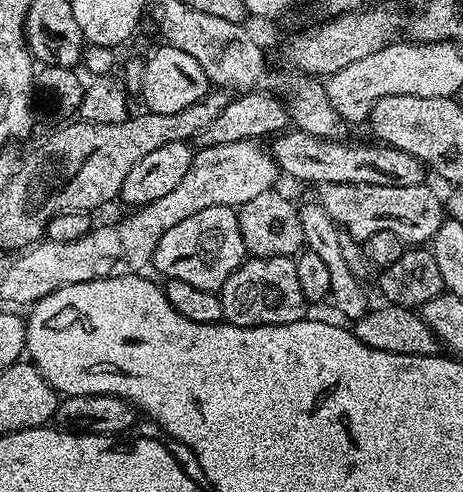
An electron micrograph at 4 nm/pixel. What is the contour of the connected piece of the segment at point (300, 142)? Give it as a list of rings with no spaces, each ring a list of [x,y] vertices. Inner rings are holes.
[[[285,130],[271,141],[270,151],[281,173],[296,180],[309,180],[315,186],[326,184],[381,184],[382,186],[414,186],[425,183],[425,165],[414,154],[389,144],[343,144],[340,138],[311,136],[299,130]]]

